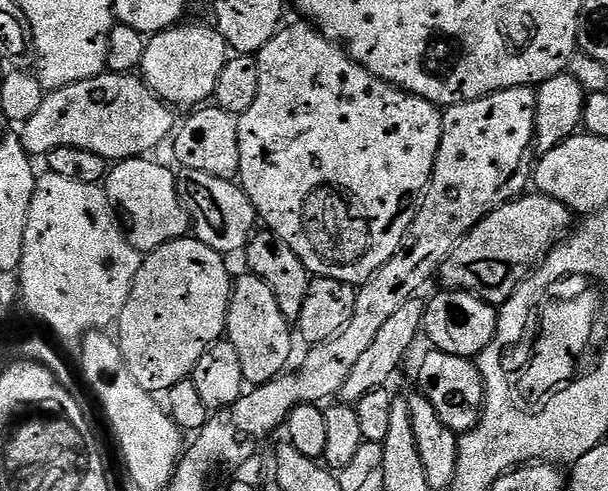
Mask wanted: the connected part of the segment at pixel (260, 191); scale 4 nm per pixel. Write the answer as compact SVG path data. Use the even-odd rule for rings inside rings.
M285 24L270 39L270 43L266 43L266 47L262 47L260 52L255 54L260 72L258 99L254 99L254 107L250 107L238 117L238 184L256 208L257 218L262 222L263 228L278 235L282 243L290 243L290 247L300 256L309 274L338 279L347 285L359 287L371 279L404 244L404 236L416 218L416 211L420 207L425 189L428 188L428 180L432 177L432 168L442 139L444 119L441 110L433 101L407 93L405 89L376 77L365 65L358 64L353 57L348 56L348 51L343 45L333 41L315 24L303 24Z

